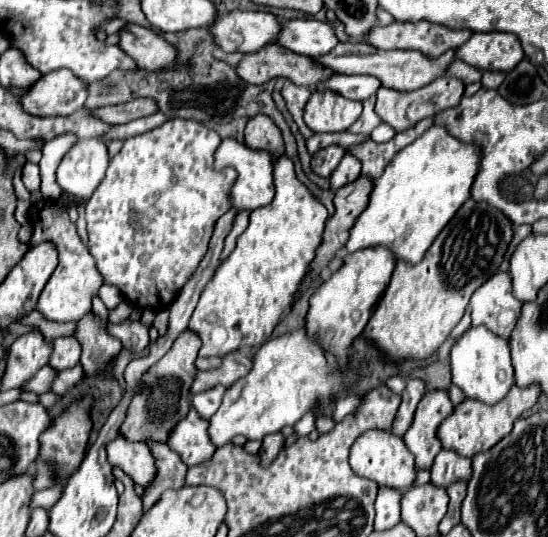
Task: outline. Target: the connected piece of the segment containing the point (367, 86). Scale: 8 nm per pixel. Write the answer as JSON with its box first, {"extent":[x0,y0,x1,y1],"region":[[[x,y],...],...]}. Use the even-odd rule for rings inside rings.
{"extent":[316,76,378,102],"region":[[[330,76],[328,80],[324,80],[322,84],[316,84],[318,92],[338,92],[344,98],[352,98],[358,102],[364,102],[366,98],[370,98],[372,94],[376,94],[378,90],[378,80],[376,78],[366,78],[366,76]]]}

